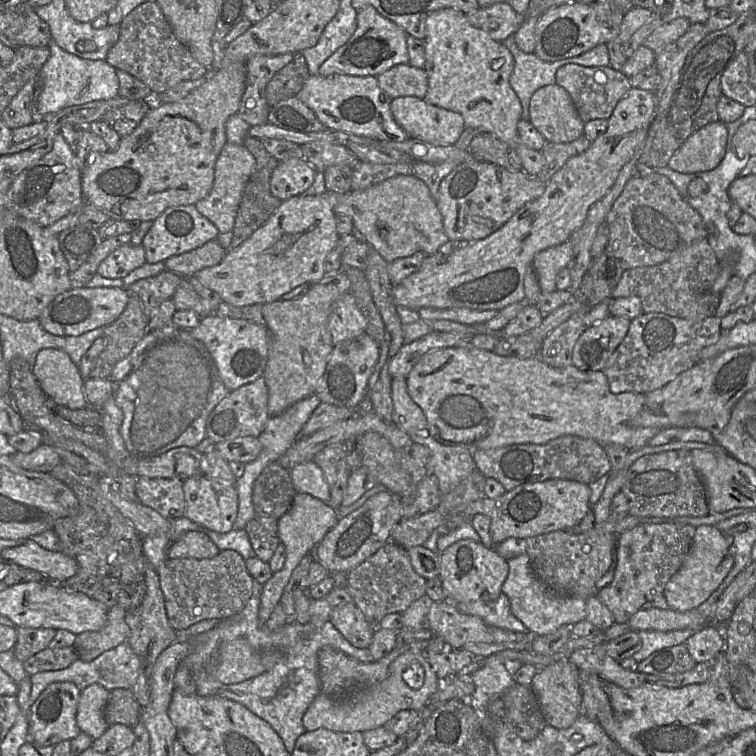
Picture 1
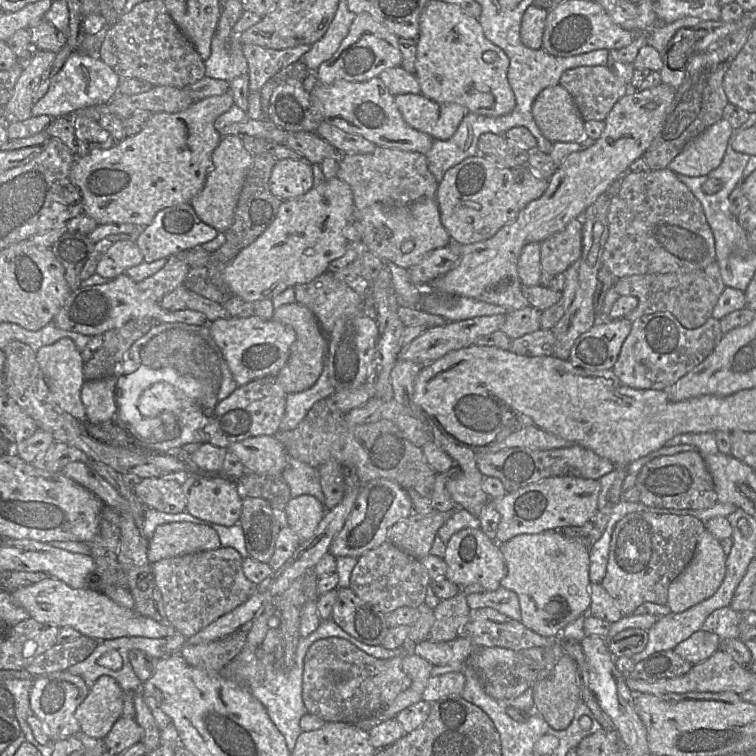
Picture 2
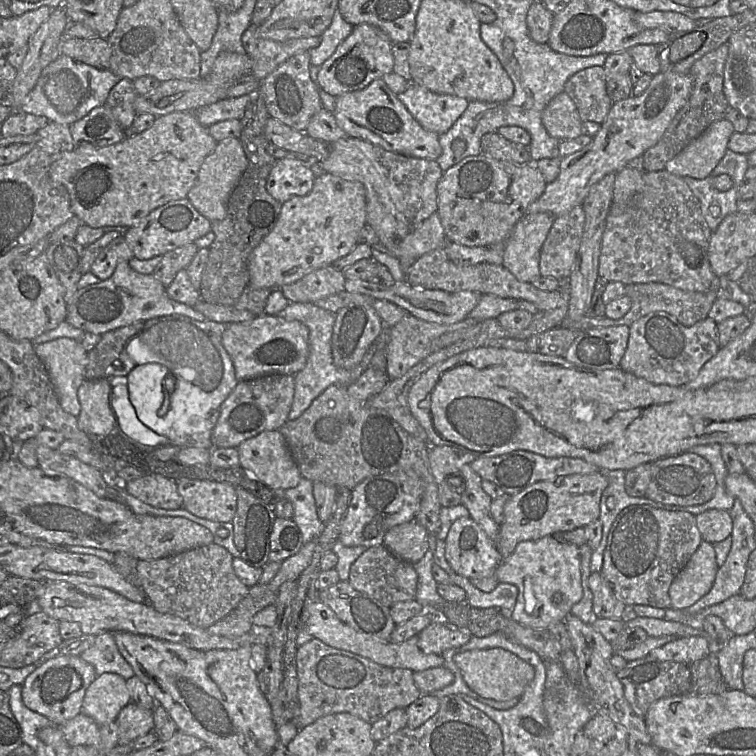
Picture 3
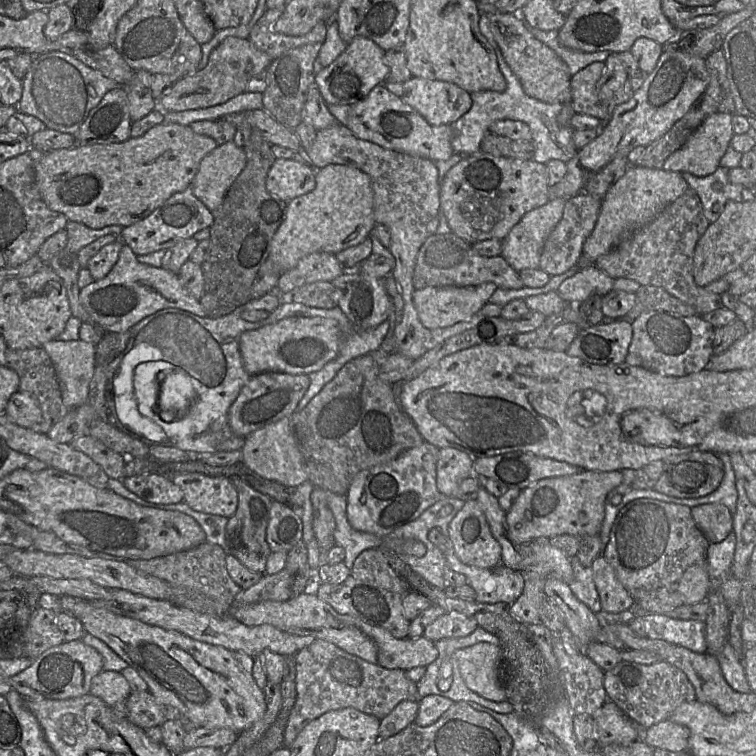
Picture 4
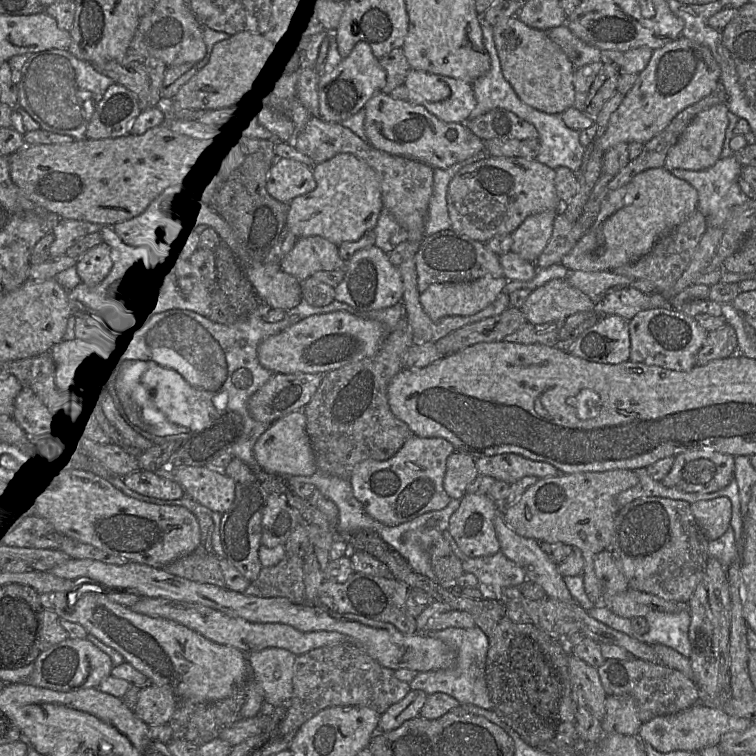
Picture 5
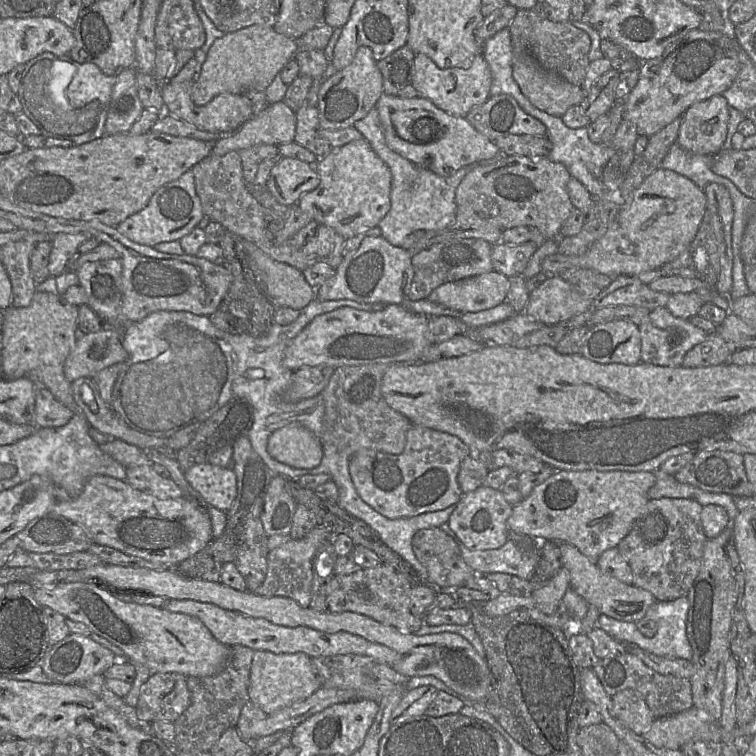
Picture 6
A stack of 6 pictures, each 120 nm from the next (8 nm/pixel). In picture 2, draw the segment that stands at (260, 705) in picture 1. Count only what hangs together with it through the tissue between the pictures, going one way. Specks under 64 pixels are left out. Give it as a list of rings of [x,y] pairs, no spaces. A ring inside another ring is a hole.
[[[332,619],[320,621],[317,629],[309,636],[300,638],[295,654],[294,665],[289,670],[282,670],[278,666],[278,661],[275,660],[273,653],[265,653],[261,650],[261,646],[257,649],[254,657],[249,662],[238,662],[232,660],[222,671],[221,674],[227,678],[233,678],[244,684],[265,707],[270,719],[275,724],[277,729],[282,733],[286,740],[286,745],[291,753],[295,748],[297,739],[302,733],[300,728],[300,719],[307,713],[306,707],[302,699],[302,681],[304,658],[309,647],[317,640],[323,638],[336,637],[344,639],[354,645],[359,650],[373,655],[377,659],[389,659],[397,655],[402,658],[409,653],[403,652],[403,646],[398,649],[386,649],[381,645],[368,645],[353,639],[351,635],[343,631]]]

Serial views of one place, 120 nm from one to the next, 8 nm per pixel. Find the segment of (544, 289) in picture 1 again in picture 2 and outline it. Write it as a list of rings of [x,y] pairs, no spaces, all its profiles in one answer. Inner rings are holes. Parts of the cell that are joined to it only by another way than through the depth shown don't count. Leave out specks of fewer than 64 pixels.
[[[582,218],[573,219],[562,231],[552,234],[541,242],[541,286],[548,287],[554,276],[564,273],[580,259],[582,253],[582,227]]]

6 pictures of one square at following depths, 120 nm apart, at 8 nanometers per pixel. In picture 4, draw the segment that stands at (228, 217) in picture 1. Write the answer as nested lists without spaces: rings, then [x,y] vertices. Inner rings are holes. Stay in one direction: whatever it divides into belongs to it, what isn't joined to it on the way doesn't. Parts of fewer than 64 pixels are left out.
[[[234,141],[218,145],[200,163],[191,183],[194,195],[211,212],[215,211],[245,166],[244,148],[238,147]]]

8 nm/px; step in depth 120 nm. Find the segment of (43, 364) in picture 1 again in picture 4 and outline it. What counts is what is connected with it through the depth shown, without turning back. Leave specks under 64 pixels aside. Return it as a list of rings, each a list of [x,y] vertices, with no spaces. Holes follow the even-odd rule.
[[[54,339],[42,348],[54,365],[64,405],[73,409],[87,403],[89,385],[96,367],[95,345],[81,339]]]

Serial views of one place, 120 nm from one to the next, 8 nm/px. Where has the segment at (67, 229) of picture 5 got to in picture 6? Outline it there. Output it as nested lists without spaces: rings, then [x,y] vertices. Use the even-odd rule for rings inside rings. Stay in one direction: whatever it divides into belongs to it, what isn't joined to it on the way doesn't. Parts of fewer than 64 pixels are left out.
[[[60,232],[52,236],[52,249],[50,253],[48,271],[51,277],[60,276],[67,269],[68,261],[77,251],[78,247],[92,238],[85,233]]]

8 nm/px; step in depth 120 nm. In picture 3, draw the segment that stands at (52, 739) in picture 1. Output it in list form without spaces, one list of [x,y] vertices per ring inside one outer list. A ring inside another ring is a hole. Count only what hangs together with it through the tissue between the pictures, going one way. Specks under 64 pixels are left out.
[[[60,656],[36,667],[22,686],[22,700],[27,708],[39,713],[57,727],[81,713],[85,692],[97,677],[94,667],[80,656]]]

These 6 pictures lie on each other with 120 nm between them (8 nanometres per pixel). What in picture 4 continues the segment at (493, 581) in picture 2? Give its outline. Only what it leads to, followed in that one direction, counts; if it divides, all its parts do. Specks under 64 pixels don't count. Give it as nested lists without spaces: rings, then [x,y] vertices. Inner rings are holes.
[[[477,500],[465,502],[450,522],[448,533],[454,552],[462,563],[485,569],[502,565],[501,546],[492,535]]]

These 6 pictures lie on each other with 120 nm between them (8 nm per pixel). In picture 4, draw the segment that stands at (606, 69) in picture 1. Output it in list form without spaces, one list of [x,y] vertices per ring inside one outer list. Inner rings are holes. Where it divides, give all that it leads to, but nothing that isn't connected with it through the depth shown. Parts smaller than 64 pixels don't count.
[[[593,62],[571,78],[572,105],[576,113],[603,121],[602,101],[596,93],[596,84],[605,68],[604,62]]]

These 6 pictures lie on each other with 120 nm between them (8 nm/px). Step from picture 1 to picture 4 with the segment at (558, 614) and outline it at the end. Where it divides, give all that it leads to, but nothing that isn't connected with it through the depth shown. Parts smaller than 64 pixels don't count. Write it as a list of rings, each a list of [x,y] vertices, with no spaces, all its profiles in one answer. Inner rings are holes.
[[[539,538],[529,543],[530,553],[520,564],[520,572],[524,579],[524,591],[521,596],[510,605],[511,616],[519,623],[531,625],[540,623],[540,608],[546,599],[544,592],[545,580],[548,576],[556,577],[569,584],[574,578],[571,558],[557,547],[550,544],[549,539]]]

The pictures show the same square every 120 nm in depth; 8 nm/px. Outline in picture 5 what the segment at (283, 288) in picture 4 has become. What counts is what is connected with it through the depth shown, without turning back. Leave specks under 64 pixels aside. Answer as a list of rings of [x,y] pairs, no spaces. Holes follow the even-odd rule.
[[[321,236],[298,238],[280,266],[300,282],[318,271],[333,271],[345,267],[339,255],[338,245]]]

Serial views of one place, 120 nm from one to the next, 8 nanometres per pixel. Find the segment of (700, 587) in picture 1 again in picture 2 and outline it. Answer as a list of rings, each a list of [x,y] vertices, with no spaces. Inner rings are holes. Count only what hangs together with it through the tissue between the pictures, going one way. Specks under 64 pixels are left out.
[[[705,530],[698,540],[692,560],[668,588],[667,605],[671,612],[681,613],[711,597],[725,577],[726,558],[720,541]]]

